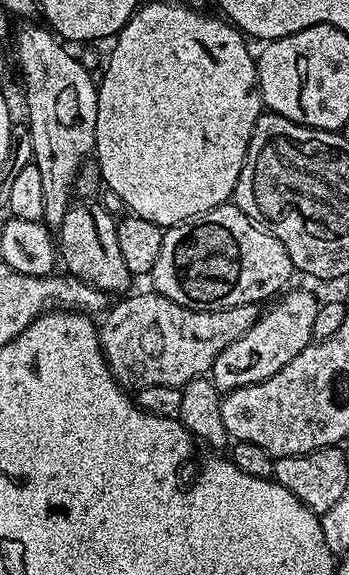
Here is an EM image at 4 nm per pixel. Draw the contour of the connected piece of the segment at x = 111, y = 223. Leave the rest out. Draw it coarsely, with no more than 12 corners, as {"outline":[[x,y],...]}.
{"outline":[[97,200],[74,201],[55,234],[59,262],[106,296],[135,275],[118,219]]}

